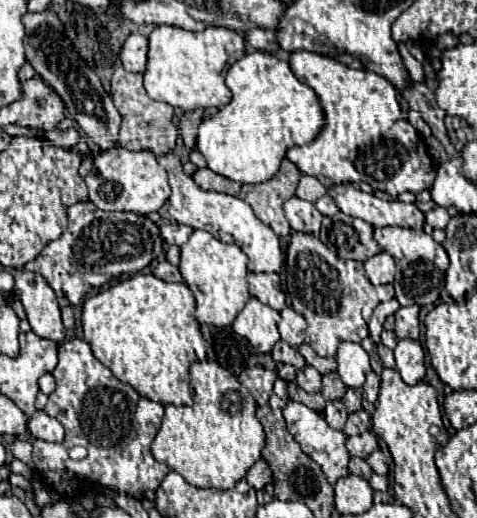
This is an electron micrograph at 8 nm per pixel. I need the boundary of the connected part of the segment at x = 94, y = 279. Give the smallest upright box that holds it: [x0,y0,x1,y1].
[24,200,162,306]

